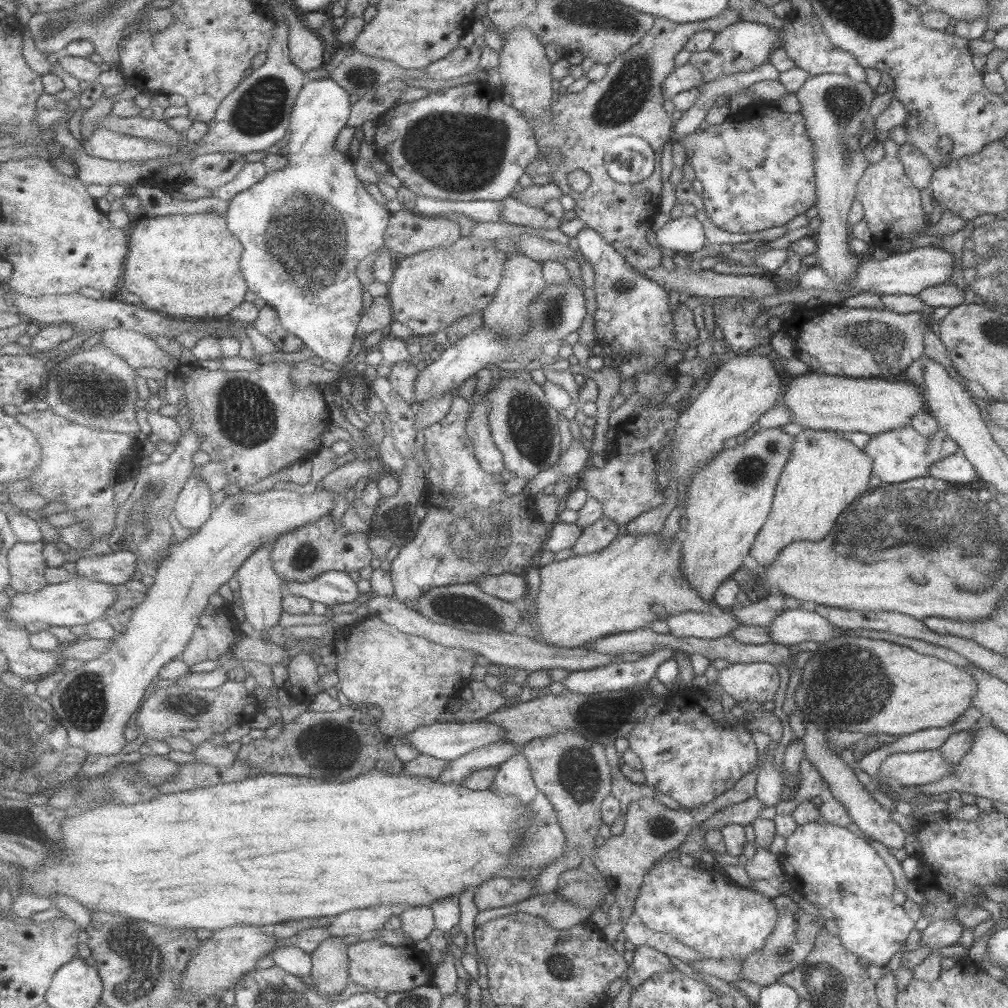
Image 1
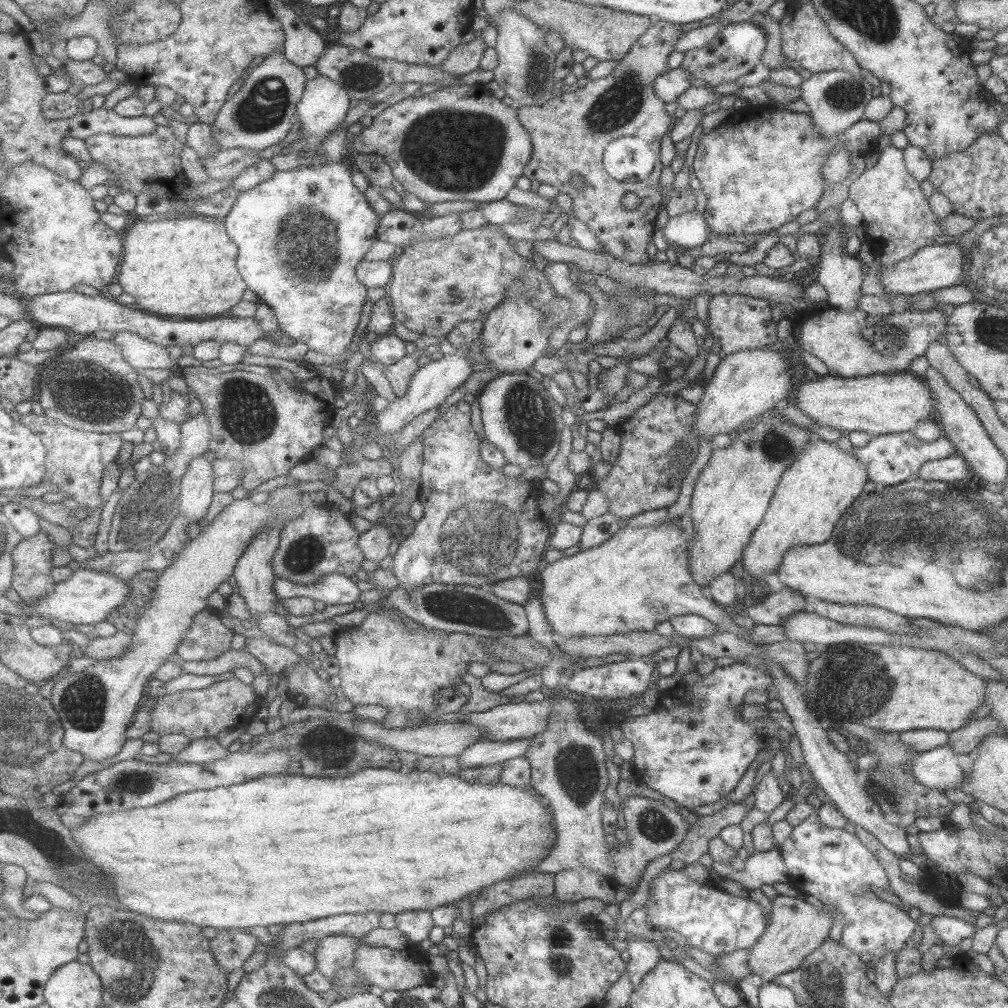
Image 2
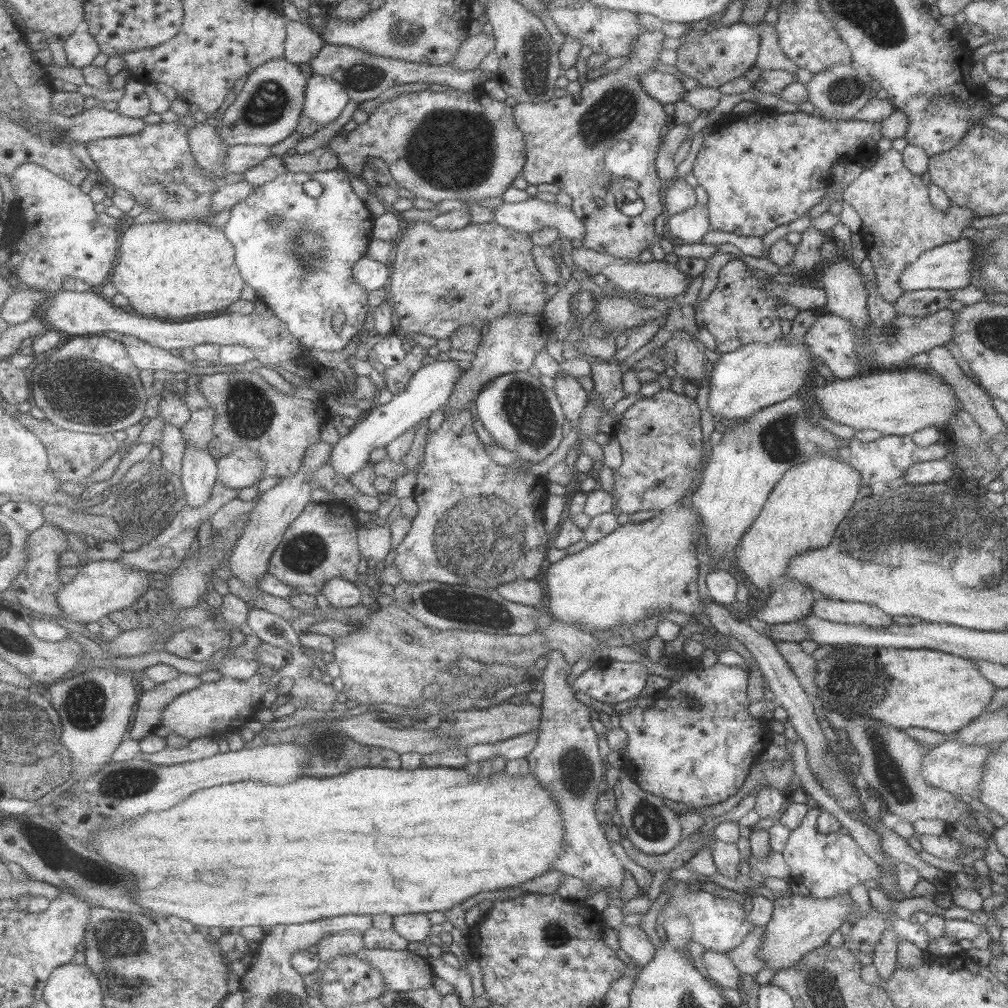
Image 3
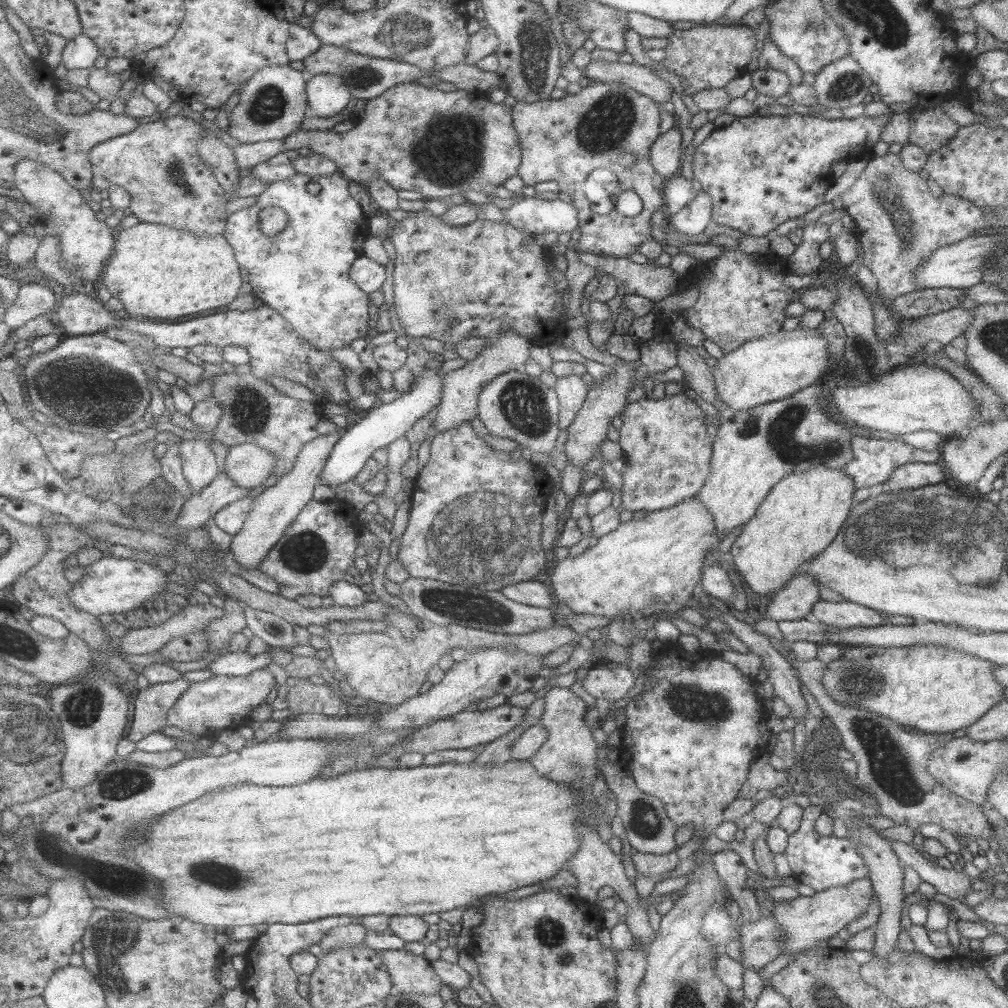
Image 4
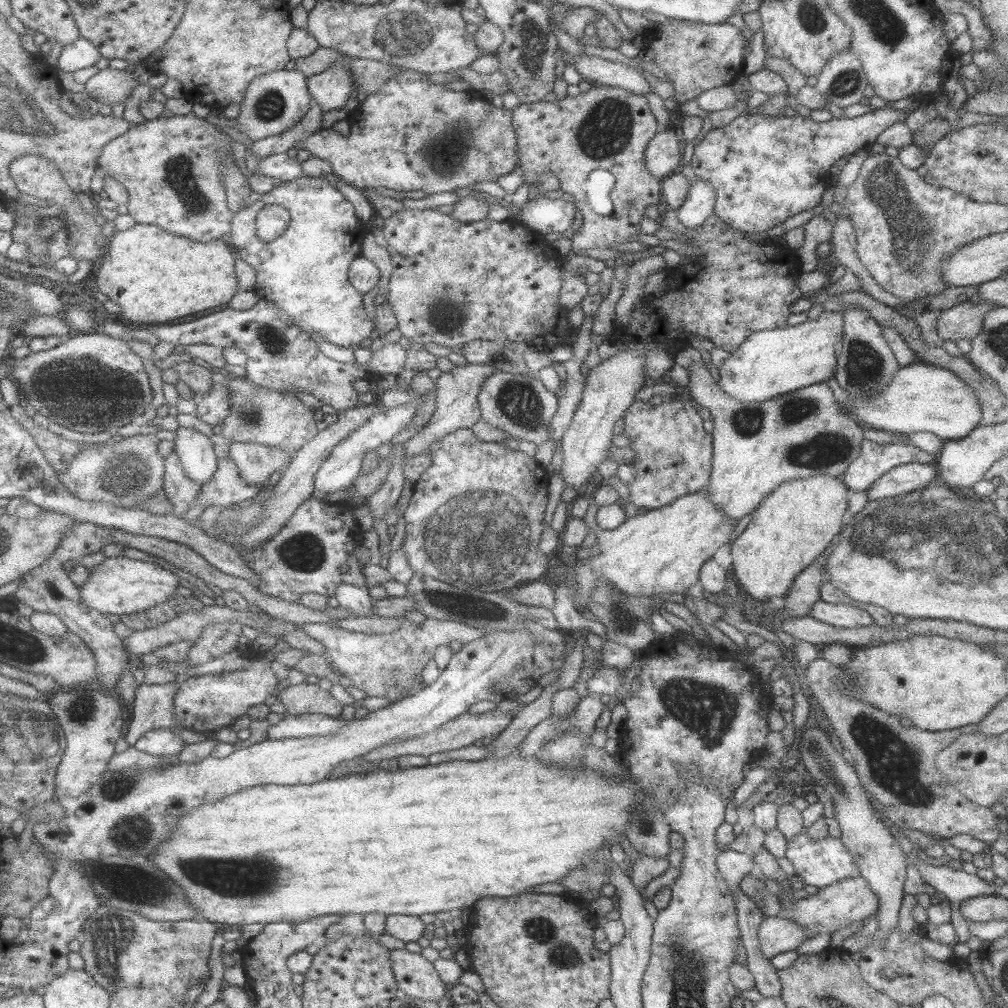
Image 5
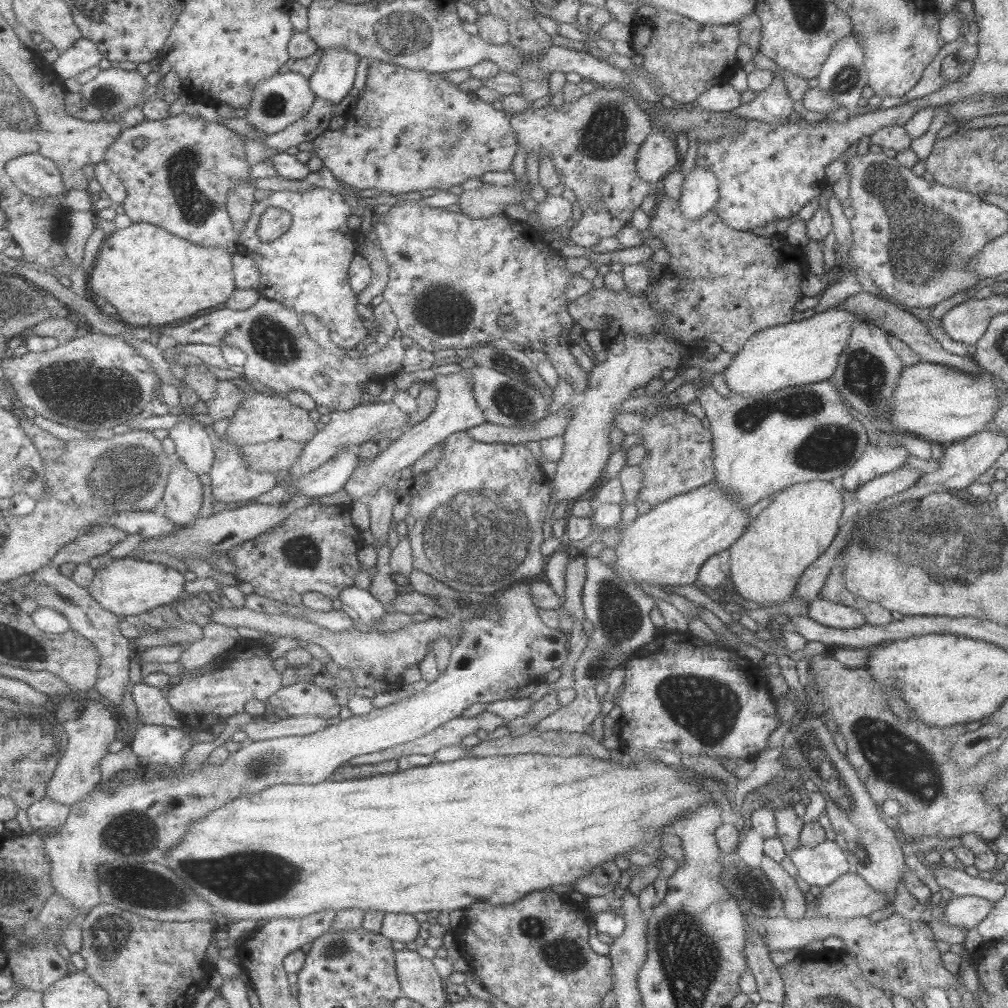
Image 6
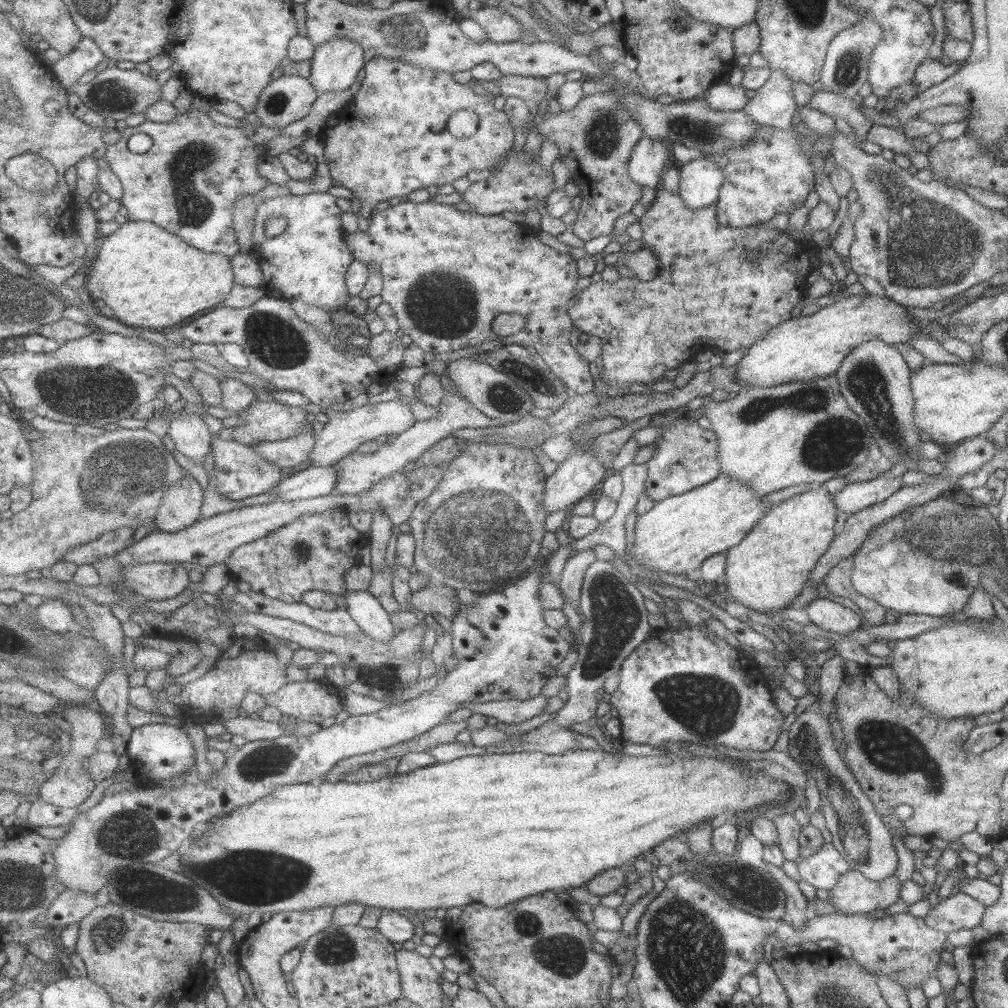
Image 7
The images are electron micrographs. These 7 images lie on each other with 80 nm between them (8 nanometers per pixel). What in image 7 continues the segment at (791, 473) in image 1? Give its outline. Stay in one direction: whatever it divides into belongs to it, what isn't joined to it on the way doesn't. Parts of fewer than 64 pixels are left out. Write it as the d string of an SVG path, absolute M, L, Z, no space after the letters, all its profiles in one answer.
M809 484L807 492L771 506L740 543L725 552L723 580L727 595L747 607L749 612L774 613L777 615L775 624L786 627L779 616L800 594L811 569L834 539L837 514L833 496L817 484Z

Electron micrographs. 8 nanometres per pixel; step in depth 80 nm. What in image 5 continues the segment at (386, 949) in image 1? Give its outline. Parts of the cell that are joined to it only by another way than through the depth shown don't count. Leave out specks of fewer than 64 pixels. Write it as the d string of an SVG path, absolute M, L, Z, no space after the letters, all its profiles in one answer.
M398 949L391 952L391 962L393 962L393 970L399 988L411 998L441 1002L445 996L449 996L450 986L442 980L434 962L429 962L425 956L409 952L409 950Z

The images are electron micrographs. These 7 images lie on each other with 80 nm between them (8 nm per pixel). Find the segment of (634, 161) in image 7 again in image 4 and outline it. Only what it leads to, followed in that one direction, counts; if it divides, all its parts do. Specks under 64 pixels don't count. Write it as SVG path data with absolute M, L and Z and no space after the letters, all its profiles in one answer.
M674 126L668 131L659 133L651 143L648 152L649 162L653 170L665 180L679 174L681 146L682 134Z

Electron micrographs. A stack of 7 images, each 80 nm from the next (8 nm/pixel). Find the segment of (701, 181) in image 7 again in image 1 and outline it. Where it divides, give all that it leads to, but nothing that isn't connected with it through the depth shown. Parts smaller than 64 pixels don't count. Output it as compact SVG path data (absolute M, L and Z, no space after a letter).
M680 216L669 221L655 232L657 246L674 253L691 254L707 244L699 220L694 216Z

